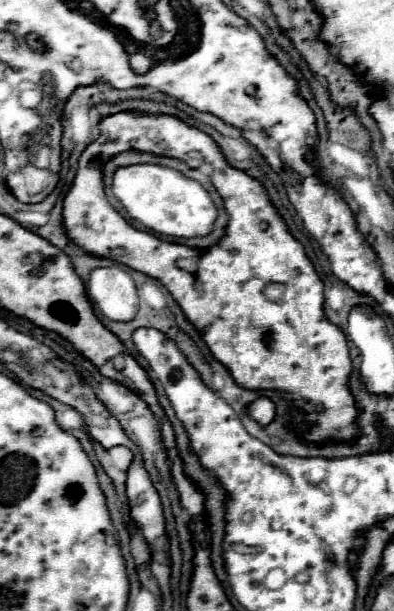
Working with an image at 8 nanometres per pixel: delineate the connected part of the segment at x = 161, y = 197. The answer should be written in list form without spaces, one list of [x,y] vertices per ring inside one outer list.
[[[143,164],[119,168],[113,178],[113,194],[121,200],[133,220],[139,220],[145,228],[157,234],[173,238],[205,236],[213,230],[213,222],[217,216],[215,204],[201,184],[183,178],[179,172],[163,166]]]

